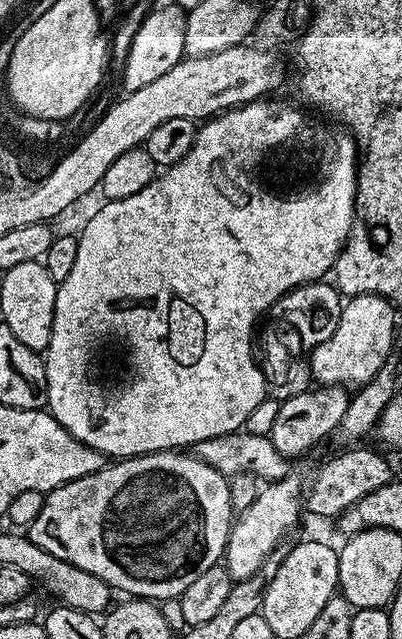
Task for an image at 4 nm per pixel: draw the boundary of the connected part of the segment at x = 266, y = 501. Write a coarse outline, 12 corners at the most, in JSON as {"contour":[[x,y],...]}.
{"contour":[[268,483],[238,513],[225,567],[254,576],[299,520],[305,484]]}

